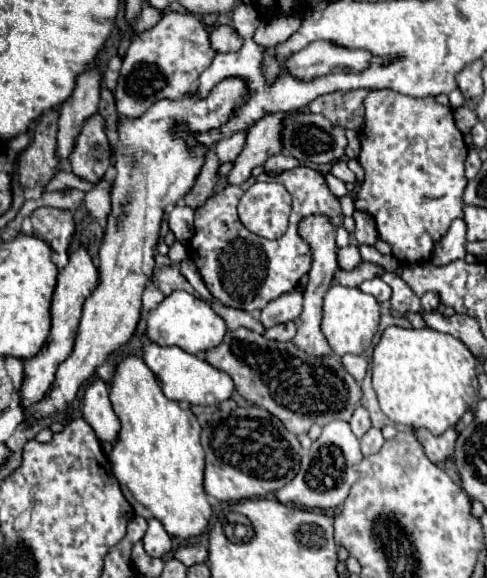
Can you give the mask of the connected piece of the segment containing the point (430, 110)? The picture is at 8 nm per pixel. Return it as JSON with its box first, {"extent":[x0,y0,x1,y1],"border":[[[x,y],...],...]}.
{"extent":[354,88,468,262],"border":[[[388,88],[370,90],[364,100],[364,108],[366,116],[360,130],[362,150],[358,156],[358,162],[364,170],[364,180],[360,186],[360,194],[354,200],[354,208],[376,220],[380,240],[386,240],[392,246],[392,254],[398,262],[428,262],[436,240],[444,236],[452,220],[464,218],[462,194],[468,184],[468,178],[464,176],[464,160],[468,148],[462,140],[462,132],[454,124],[452,110],[438,104],[434,96],[418,100]]]}

